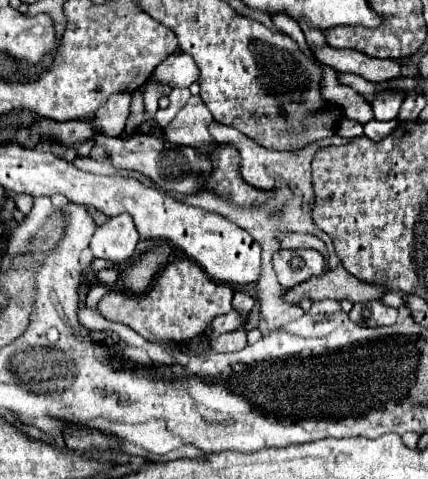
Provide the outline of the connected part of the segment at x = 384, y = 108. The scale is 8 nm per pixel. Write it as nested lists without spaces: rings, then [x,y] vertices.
[[[347,73],[347,85],[353,87],[359,95],[363,95],[375,111],[375,119],[391,121],[397,117],[399,107],[405,99],[405,93],[399,89],[379,89],[379,83],[369,83],[363,77]]]

